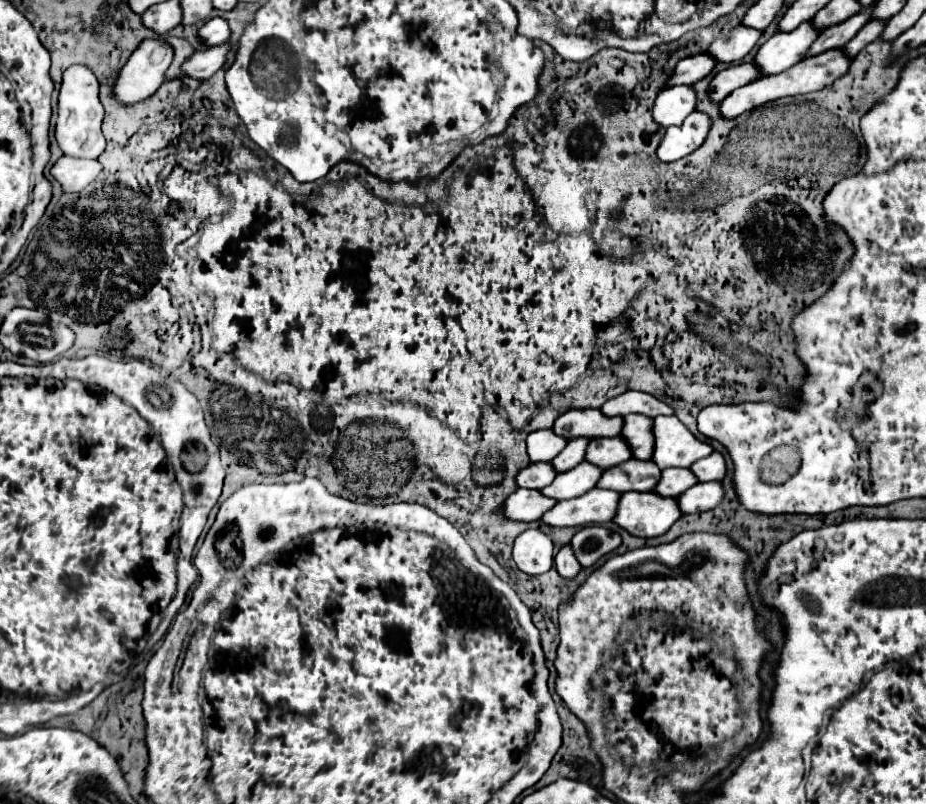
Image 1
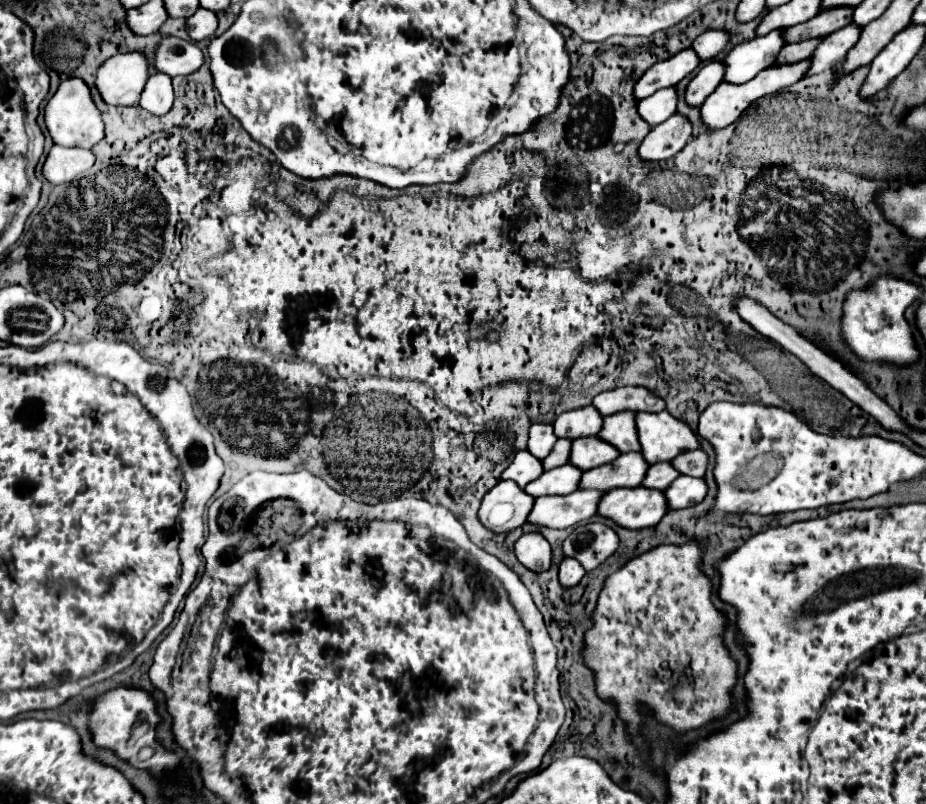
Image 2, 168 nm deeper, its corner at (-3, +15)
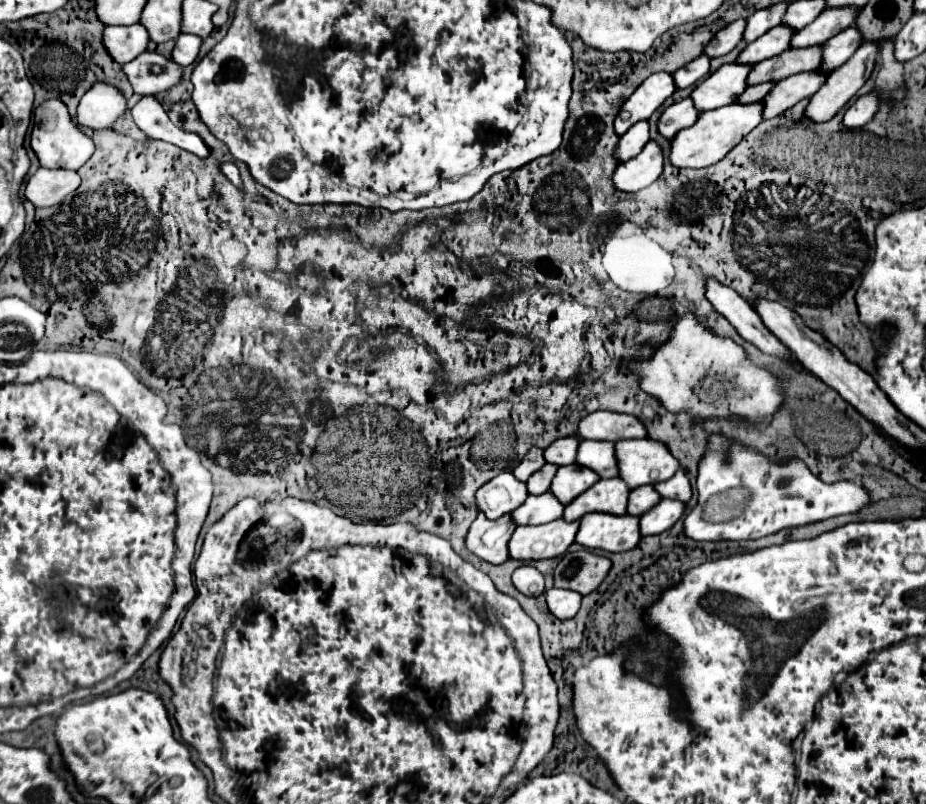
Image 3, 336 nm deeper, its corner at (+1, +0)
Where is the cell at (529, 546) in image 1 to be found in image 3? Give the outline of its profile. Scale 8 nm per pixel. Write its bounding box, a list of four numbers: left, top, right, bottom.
[512,565,544,597]

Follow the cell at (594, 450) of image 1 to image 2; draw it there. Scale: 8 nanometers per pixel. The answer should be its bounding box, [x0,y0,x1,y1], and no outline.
[570,436,620,470]

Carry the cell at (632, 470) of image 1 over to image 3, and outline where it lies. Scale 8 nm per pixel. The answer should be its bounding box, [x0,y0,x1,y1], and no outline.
[564,477,628,521]

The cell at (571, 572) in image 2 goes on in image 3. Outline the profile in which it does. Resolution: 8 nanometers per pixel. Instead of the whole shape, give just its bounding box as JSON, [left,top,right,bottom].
[546,589,582,619]

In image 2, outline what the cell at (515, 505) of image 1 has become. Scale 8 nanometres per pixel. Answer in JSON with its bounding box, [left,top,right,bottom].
[478,480,534,532]

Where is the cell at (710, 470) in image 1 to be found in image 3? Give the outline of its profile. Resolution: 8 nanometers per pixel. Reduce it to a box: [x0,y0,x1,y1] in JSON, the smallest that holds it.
[654,469,692,501]

